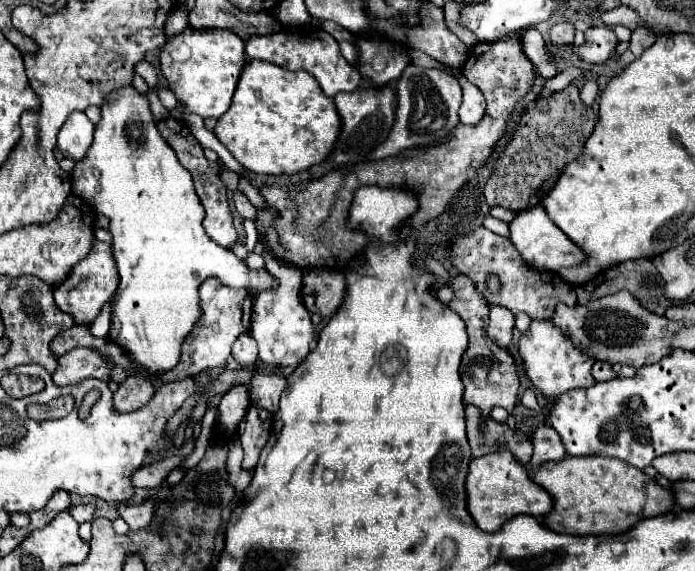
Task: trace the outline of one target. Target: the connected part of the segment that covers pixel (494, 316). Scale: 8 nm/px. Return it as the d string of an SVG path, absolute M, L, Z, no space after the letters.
M502 306L490 308L490 322L488 322L488 338L494 340L498 346L506 348L512 342L512 328L514 328L514 316L510 310Z

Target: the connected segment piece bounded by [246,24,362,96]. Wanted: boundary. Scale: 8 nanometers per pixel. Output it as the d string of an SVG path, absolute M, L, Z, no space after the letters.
M284 26L280 32L270 36L250 36L250 40L246 40L246 52L248 58L254 60L266 60L288 70L310 72L318 80L326 96L336 96L338 92L352 92L362 82L360 72L340 54L340 46L334 36L324 32L320 26Z

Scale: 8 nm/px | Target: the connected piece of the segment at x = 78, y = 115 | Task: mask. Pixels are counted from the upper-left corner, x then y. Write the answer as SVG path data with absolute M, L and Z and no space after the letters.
M72 112L58 132L58 148L64 152L64 156L80 160L92 144L92 134L94 124L88 120L88 116L84 112Z

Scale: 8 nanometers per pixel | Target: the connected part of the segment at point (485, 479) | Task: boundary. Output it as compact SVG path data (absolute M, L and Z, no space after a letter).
M496 450L486 456L474 458L470 462L470 472L466 478L468 492L468 512L472 512L474 522L484 532L498 532L504 522L508 522L516 514L530 514L536 518L544 518L550 512L550 494L544 488L538 488L534 480L528 476L526 468L510 456L510 450Z

